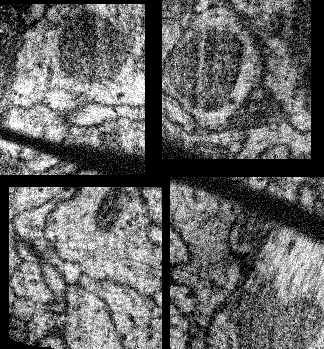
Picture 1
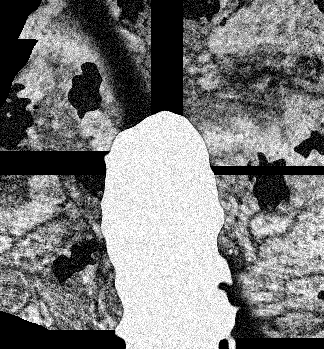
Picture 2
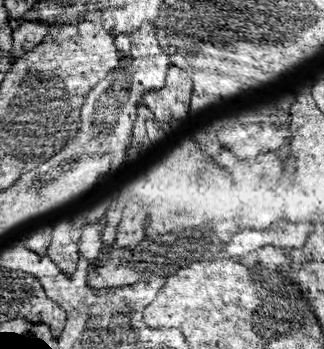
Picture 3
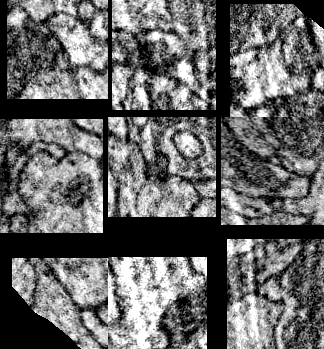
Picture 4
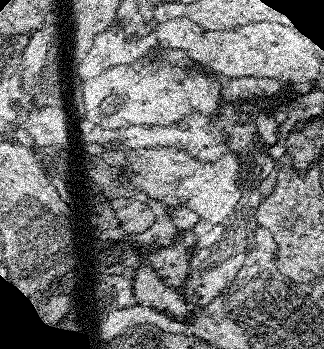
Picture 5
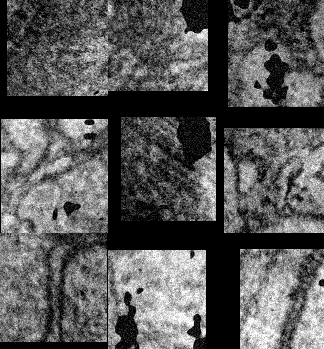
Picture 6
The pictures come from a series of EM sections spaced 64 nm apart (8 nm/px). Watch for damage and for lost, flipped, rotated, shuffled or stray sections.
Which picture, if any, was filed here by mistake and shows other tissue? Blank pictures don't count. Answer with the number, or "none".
6

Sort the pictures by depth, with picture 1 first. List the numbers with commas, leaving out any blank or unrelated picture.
1, 4, 3, 5, 2

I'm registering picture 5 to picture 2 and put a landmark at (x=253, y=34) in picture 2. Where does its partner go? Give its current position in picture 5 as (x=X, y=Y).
(x=316, y=249)

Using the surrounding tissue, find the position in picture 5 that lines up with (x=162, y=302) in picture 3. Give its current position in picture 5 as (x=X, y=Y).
(x=280, y=252)

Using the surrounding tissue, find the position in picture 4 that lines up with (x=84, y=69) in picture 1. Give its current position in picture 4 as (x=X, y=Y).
(x=190, y=16)

